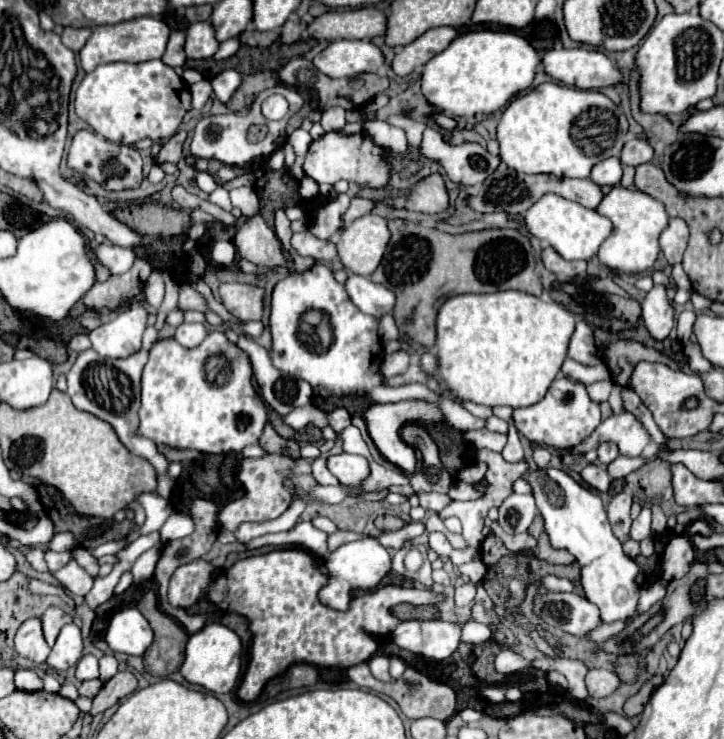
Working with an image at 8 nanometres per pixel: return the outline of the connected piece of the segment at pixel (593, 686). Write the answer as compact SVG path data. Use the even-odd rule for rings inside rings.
M588 670L586 688L592 698L610 696L620 686L618 676L612 670Z

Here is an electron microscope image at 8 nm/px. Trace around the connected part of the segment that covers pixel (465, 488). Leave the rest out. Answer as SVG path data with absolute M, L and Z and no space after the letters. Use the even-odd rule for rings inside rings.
M456 482L456 484L450 488L448 496L450 496L452 500L478 500L478 498L484 496L484 492L480 492L474 484Z

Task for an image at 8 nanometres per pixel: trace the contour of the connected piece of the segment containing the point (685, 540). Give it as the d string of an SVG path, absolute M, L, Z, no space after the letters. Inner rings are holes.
M690 532L674 536L662 556L662 578L666 582L682 578L690 570L692 562L694 562L694 546L690 542Z

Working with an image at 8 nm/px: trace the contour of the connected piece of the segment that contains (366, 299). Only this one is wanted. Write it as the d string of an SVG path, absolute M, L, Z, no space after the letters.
M352 274L346 282L346 292L350 300L366 314L380 318L394 310L394 302L396 302L394 292L382 284L374 284L368 276Z

